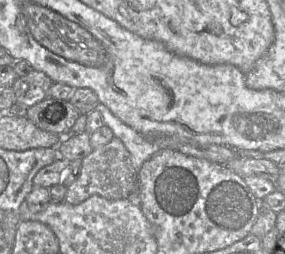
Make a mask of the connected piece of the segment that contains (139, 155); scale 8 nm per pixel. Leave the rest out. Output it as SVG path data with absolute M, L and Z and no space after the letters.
M98 103L95 110L99 111L104 125L108 126L114 137L120 139L132 157L133 166L138 170L143 163L151 158L159 147L150 139L123 123L104 104Z

